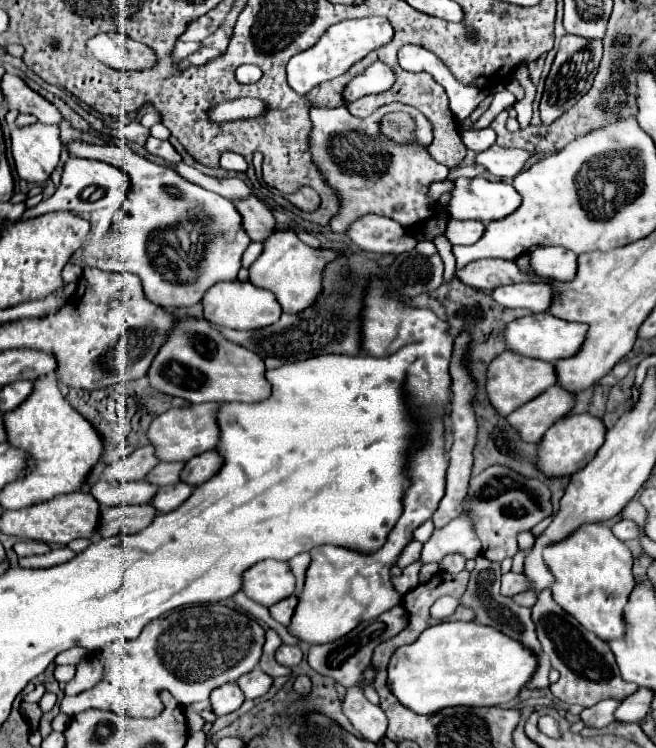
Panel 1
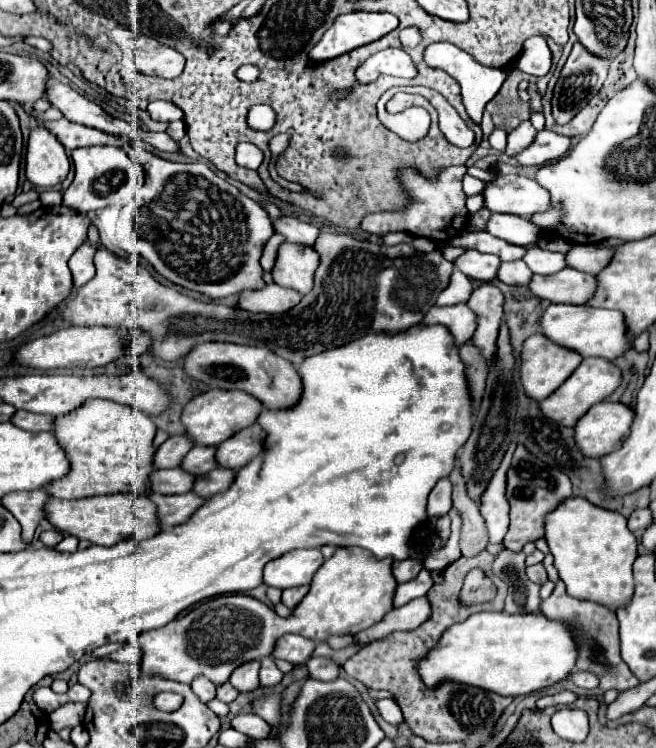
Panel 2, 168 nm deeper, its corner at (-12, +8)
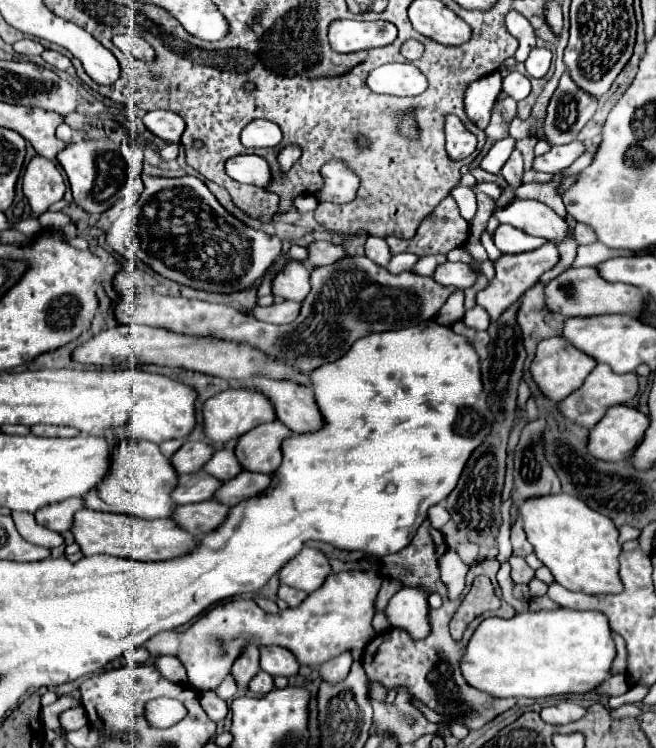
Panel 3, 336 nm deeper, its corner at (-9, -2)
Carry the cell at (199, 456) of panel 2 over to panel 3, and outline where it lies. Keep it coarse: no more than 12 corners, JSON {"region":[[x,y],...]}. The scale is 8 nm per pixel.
{"region":[[217,449],[203,469],[219,481],[241,467],[231,449]]}

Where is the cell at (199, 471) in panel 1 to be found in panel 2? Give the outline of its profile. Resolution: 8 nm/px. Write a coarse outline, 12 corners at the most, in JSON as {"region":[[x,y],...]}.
{"region":[[258,423],[218,445],[218,463],[228,469],[248,465],[264,449]]}

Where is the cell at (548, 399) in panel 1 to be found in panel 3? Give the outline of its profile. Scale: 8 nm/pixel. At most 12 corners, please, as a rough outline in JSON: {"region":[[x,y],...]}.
{"region":[[597,363],[559,401],[565,419],[593,429],[611,405],[633,399],[635,373]]}

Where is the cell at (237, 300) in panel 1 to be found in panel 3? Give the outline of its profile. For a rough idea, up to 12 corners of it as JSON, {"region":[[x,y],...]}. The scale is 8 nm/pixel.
{"region":[[277,301],[255,307],[259,321],[281,325],[297,319],[301,303]]}

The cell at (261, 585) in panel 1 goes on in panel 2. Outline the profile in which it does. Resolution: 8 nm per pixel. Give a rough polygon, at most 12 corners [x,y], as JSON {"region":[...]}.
{"region":[[318,547],[294,549],[264,567],[278,589],[310,585]]}

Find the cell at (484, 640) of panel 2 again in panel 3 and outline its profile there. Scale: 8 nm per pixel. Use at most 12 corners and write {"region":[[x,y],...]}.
{"region":[[597,611],[481,621],[459,665],[491,697],[593,691],[615,643]]}

